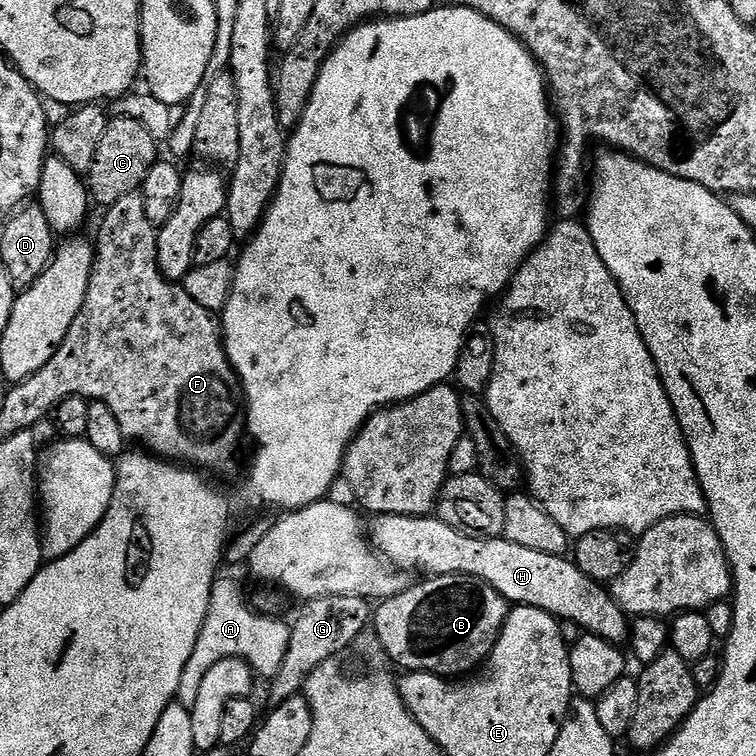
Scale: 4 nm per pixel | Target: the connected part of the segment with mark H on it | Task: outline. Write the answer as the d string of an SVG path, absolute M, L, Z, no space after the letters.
M373 515L371 520L370 542L375 551L389 565L397 569L405 568L400 569L405 573L417 568L424 572L420 574L425 577L473 576L494 586L494 590L498 590L498 594L502 594L509 605L534 606L559 621L574 622L587 635L609 640L617 646L629 639L628 613L621 610L611 591L601 581L582 574L580 567L567 555L541 554L539 550L526 550L526 546L514 546L514 542L503 538L485 540L483 536L468 536L431 515Z

